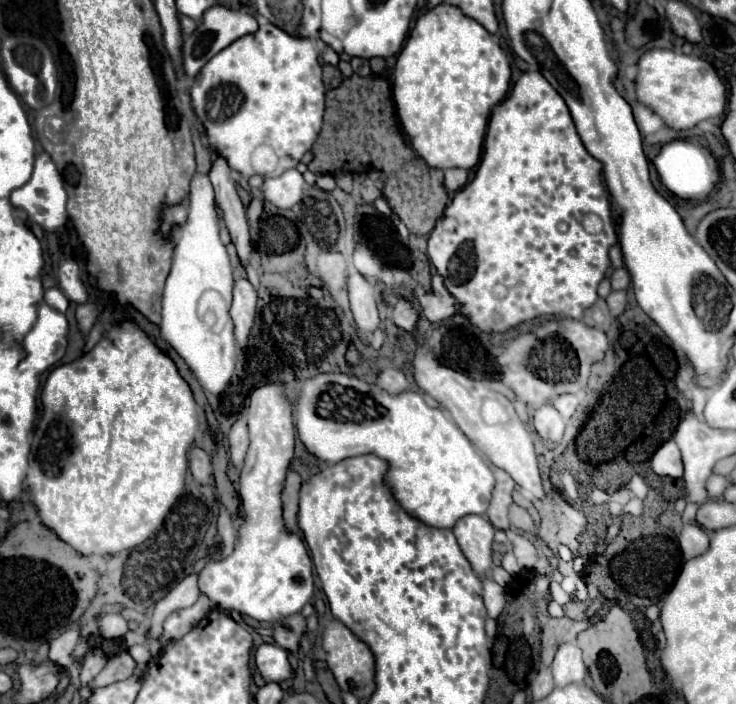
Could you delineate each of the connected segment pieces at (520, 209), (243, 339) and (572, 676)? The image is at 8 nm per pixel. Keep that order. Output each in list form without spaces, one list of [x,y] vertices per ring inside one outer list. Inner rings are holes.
[[[525,72],[515,84],[511,94],[495,104],[495,108],[491,110],[491,118],[489,118],[489,126],[487,126],[487,134],[485,134],[485,142],[483,142],[483,158],[477,166],[477,172],[473,176],[471,182],[467,182],[449,202],[449,206],[443,212],[445,218],[453,218],[457,222],[455,230],[445,230],[439,222],[435,226],[435,230],[429,234],[429,250],[427,256],[433,262],[435,270],[439,276],[445,278],[445,288],[451,292],[451,296],[457,302],[459,314],[463,318],[467,318],[475,328],[487,332],[487,334],[503,334],[513,330],[515,326],[527,322],[527,320],[535,320],[539,316],[563,316],[563,318],[575,318],[579,320],[583,316],[583,312],[587,308],[591,308],[597,300],[597,286],[603,280],[607,268],[609,268],[609,248],[617,242],[615,236],[615,226],[611,220],[611,202],[609,202],[609,192],[605,190],[605,182],[603,182],[603,172],[601,172],[601,162],[595,160],[583,146],[575,124],[571,120],[571,114],[563,102],[563,98],[551,90],[551,84],[539,76],[539,72]],[[585,214],[597,214],[603,220],[603,232],[601,234],[587,234],[583,228],[583,216]],[[493,312],[499,312],[503,316],[501,324],[493,324]]]
[[[241,278],[235,282],[233,288],[233,304],[231,304],[231,318],[233,318],[233,332],[237,346],[241,350],[247,350],[249,334],[255,320],[255,304],[257,304],[257,292],[249,284],[249,280]]]
[[[575,642],[561,644],[551,664],[551,670],[553,670],[553,678],[557,686],[581,684],[583,678],[587,676],[587,666],[583,664],[581,648]]]

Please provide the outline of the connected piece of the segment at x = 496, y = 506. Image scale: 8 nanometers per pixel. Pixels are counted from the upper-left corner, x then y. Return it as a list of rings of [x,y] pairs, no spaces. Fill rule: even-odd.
[[[491,466],[493,472],[495,472],[495,478],[497,478],[497,486],[495,486],[495,492],[493,492],[493,500],[489,504],[489,510],[487,510],[487,518],[491,520],[491,524],[499,530],[509,530],[511,524],[509,524],[509,516],[507,516],[507,510],[509,506],[513,504],[511,500],[511,492],[513,492],[513,486],[515,482],[511,480],[509,474],[505,474],[503,470]]]

